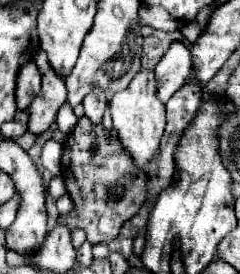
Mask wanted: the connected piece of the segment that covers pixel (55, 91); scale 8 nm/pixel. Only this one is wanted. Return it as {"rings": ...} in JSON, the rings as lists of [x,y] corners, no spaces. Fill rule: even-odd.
{"rings":[[[38,51],[34,57],[38,69],[40,69],[40,75],[42,75],[40,95],[36,95],[36,99],[26,109],[26,113],[30,117],[28,131],[34,135],[46,133],[50,129],[50,125],[54,123],[60,105],[66,103],[66,85],[64,85],[62,77],[58,77],[52,71],[52,67],[48,65],[46,59],[48,57],[44,55],[44,51]]]}

